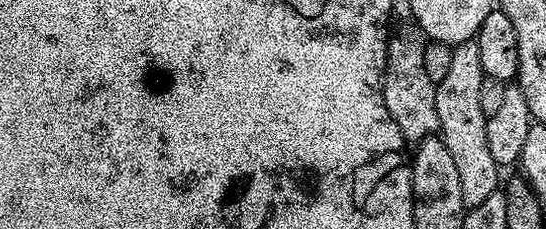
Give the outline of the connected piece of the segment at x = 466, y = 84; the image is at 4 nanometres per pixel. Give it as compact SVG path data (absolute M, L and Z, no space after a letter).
M477 40L465 41L452 48L452 63L444 79L436 83L436 115L444 147L448 147L460 175L460 191L467 209L484 203L488 195L499 192L500 166L488 151L486 116L480 111L480 83L483 79L480 67L480 47Z

